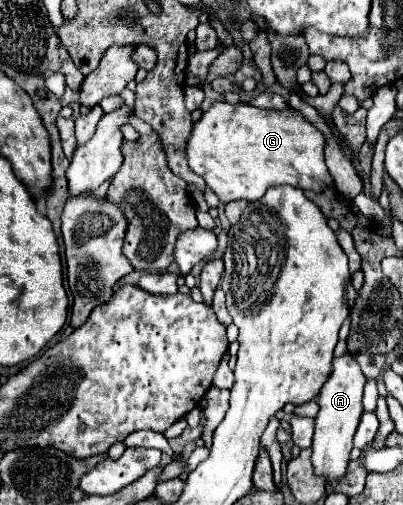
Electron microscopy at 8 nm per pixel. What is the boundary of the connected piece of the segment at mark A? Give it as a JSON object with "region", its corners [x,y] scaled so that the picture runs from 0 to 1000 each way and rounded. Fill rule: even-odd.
{"region":[[[859,699],[854,707],[829,711],[824,739],[809,750],[804,766],[789,782],[794,814],[784,822],[784,850],[779,850],[779,877],[774,877],[774,921],[779,937],[804,945],[809,956],[849,952],[864,937],[868,893],[873,893],[873,865],[893,838],[898,822],[898,770],[903,770],[903,743],[893,723],[878,715],[878,703]]]}

